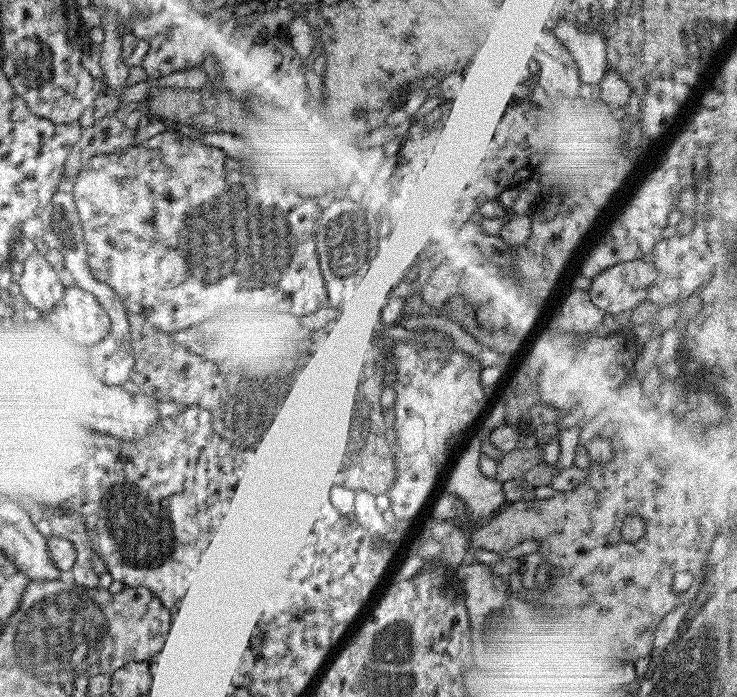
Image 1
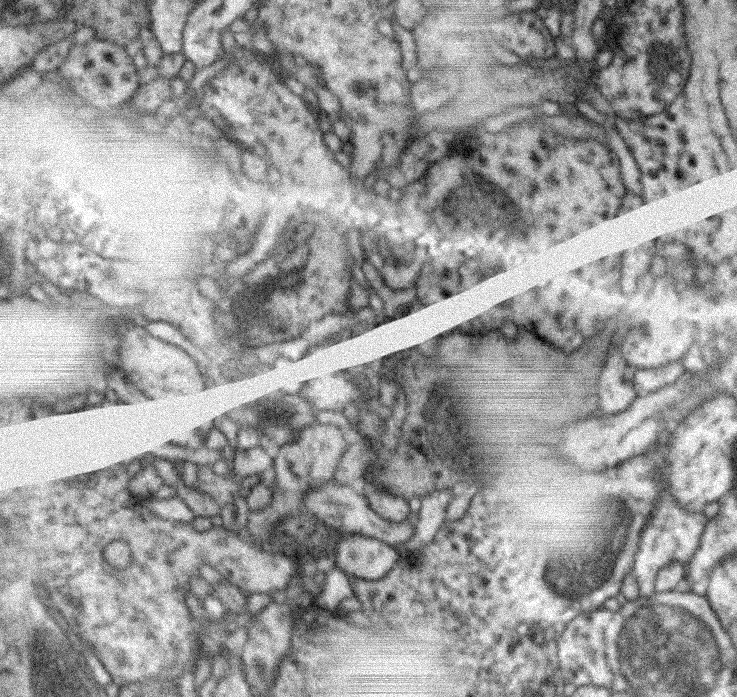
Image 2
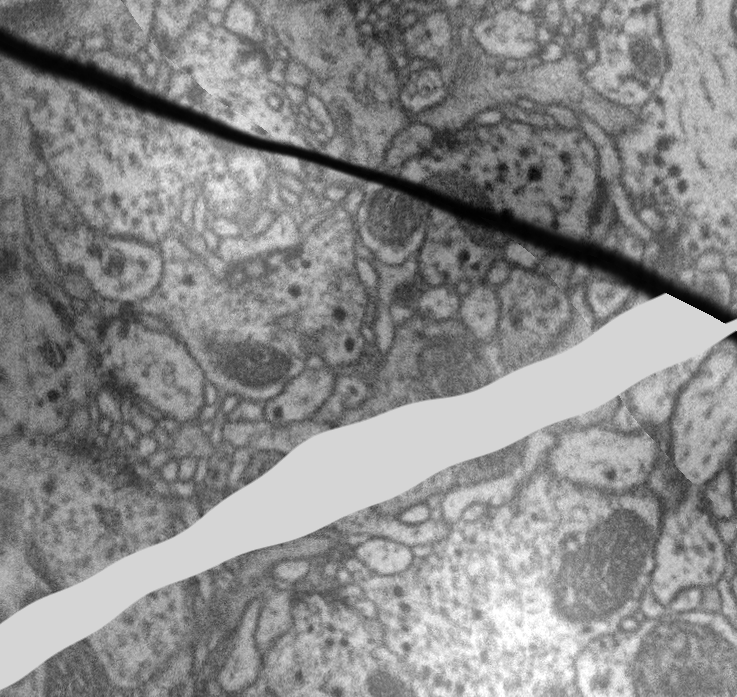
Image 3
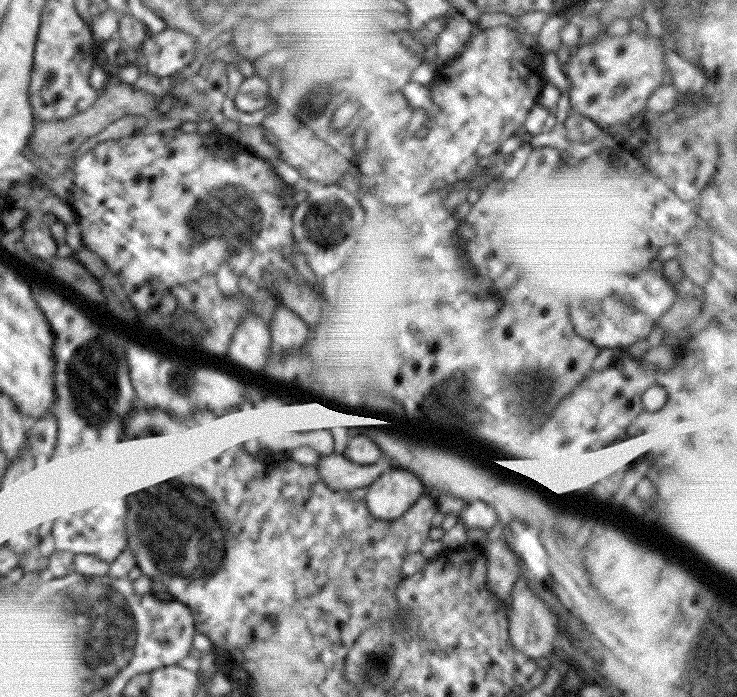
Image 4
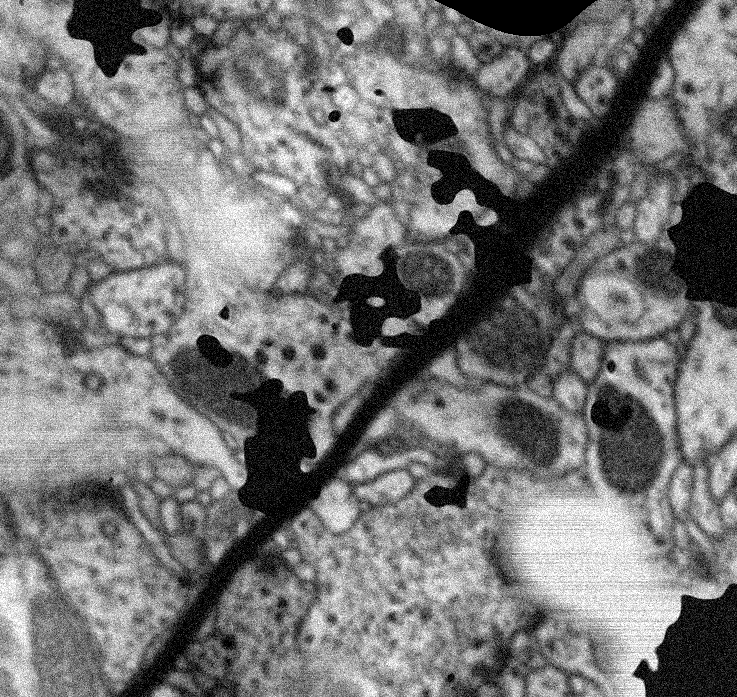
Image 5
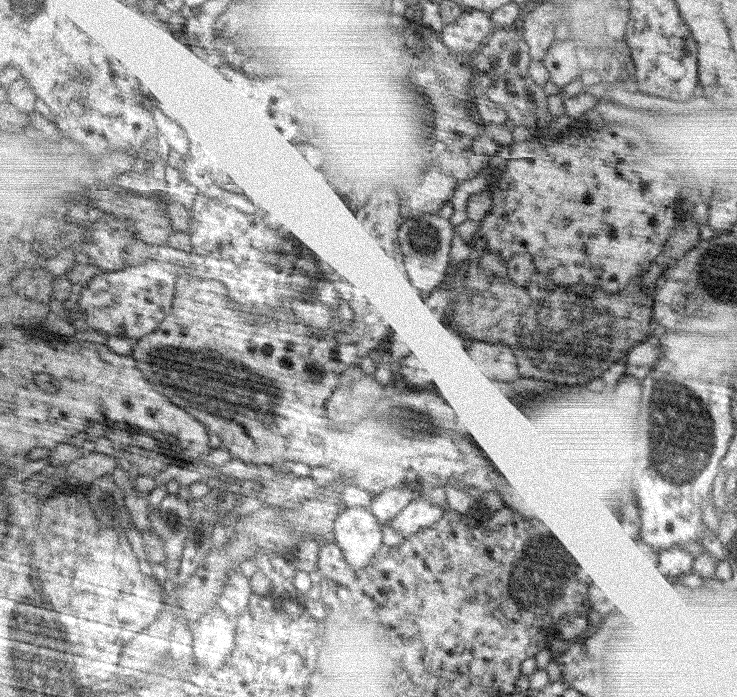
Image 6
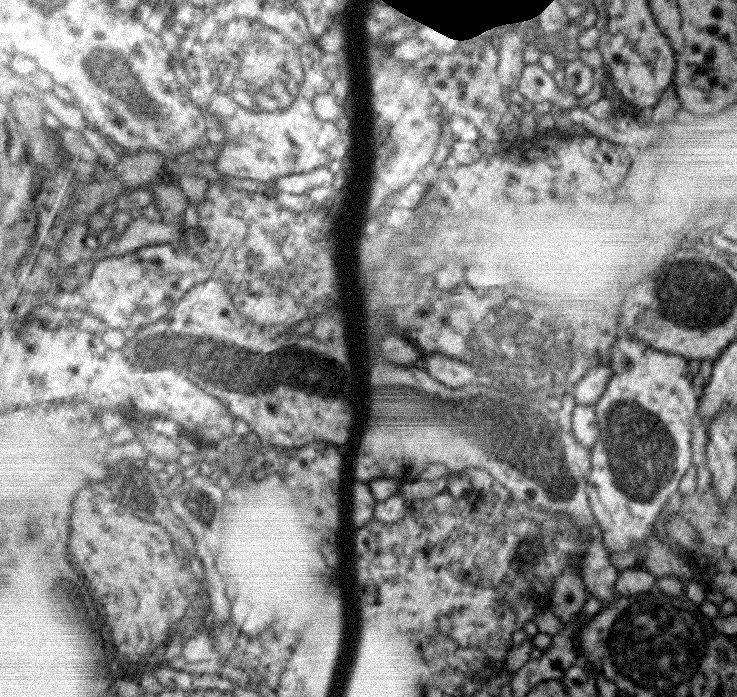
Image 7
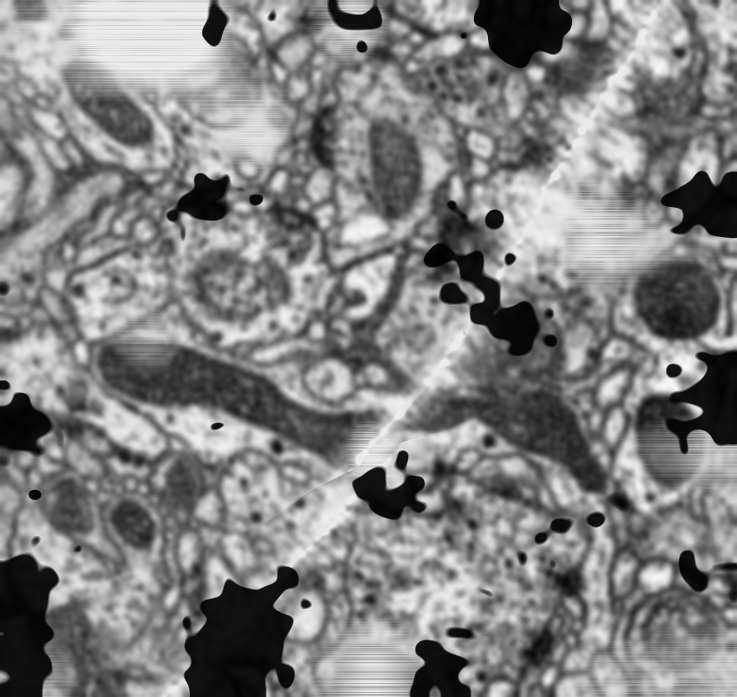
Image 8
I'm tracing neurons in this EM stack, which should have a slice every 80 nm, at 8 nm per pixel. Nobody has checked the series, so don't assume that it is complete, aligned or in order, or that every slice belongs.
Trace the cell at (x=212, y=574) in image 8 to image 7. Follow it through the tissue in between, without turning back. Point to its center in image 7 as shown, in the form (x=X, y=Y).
(x=255, y=612)

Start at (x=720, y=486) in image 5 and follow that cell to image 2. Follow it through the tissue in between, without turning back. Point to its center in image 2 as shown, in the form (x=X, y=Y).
(x=727, y=534)

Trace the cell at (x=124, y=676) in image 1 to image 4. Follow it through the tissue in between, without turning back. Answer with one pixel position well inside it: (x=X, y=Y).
(x=170, y=689)

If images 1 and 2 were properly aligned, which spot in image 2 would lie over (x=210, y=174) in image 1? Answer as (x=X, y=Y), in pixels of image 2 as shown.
(x=495, y=160)

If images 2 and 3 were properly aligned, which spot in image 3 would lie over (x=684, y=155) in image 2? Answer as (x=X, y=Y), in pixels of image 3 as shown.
(x=662, y=149)

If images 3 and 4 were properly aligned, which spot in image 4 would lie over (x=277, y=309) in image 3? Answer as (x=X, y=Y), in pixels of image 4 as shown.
(x=441, y=332)

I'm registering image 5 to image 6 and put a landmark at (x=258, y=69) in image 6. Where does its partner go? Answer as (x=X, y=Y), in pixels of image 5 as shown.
(x=265, y=103)

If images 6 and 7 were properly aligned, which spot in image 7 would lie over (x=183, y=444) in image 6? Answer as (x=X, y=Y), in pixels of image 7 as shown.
(x=212, y=431)

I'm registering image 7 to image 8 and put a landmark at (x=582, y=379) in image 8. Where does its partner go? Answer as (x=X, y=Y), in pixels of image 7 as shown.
(x=549, y=389)

